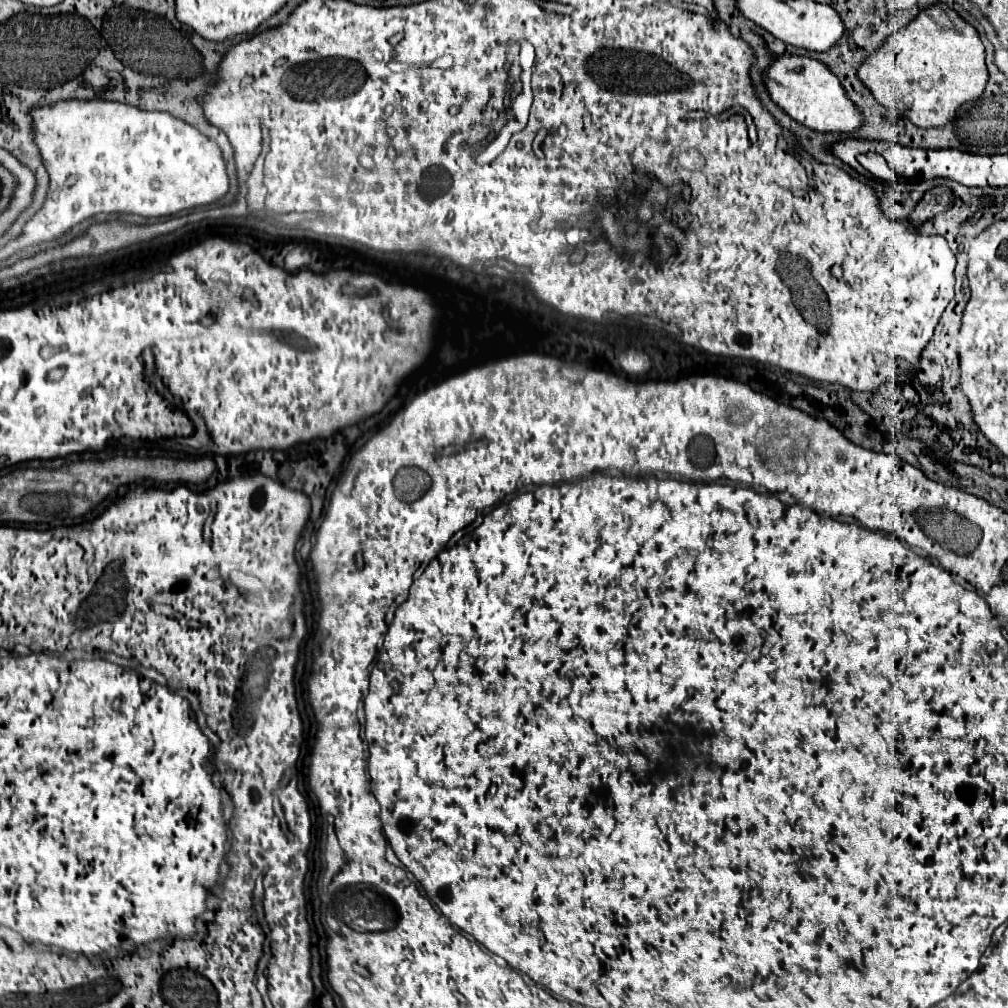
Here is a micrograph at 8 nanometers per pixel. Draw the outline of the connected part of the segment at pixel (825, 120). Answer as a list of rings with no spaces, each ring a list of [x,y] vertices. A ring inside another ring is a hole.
[[[783,56],[767,70],[765,84],[779,108],[811,130],[851,134],[865,126],[863,114],[859,114],[859,108],[847,98],[839,78],[835,78],[835,74],[831,74],[831,70],[827,70],[819,60],[805,56]]]

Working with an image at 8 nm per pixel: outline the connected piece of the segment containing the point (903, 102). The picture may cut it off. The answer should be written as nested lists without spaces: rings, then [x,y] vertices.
[[[947,8],[947,16],[951,20],[951,26],[943,28],[931,20],[927,10],[921,10],[915,20],[911,20],[899,32],[891,34],[887,42],[877,52],[873,52],[857,70],[859,80],[871,90],[879,104],[891,108],[897,114],[903,114],[919,128],[941,128],[951,124],[957,118],[957,110],[965,102],[977,100],[985,92],[985,86],[989,82],[983,42],[977,30],[951,8]]]

